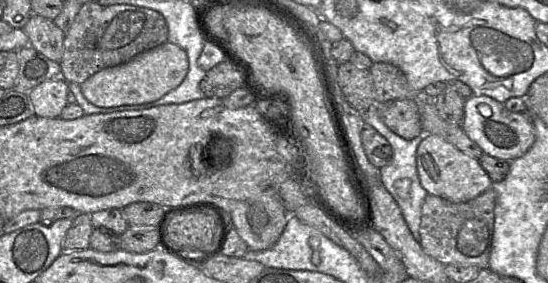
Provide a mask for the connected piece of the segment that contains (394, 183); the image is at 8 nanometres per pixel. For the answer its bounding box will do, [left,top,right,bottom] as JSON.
[360,105,428,242]

